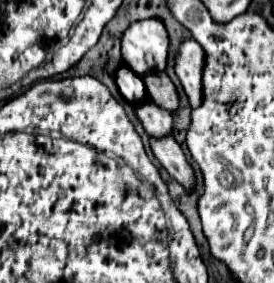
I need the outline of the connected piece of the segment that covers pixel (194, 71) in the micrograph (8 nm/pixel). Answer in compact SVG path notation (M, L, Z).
M194 39L182 41L174 59L174 71L190 105L198 107L198 101L202 101L202 47Z

